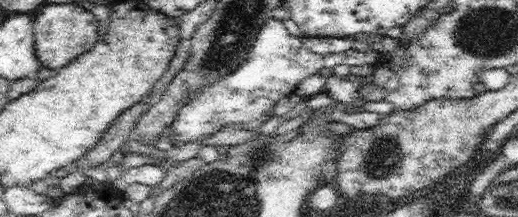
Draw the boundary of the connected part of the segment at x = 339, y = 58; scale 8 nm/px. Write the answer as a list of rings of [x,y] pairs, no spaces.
[[[276,18],[268,19],[247,61],[244,61],[233,75],[218,81],[213,87],[204,89],[201,97],[192,101],[184,110],[180,110],[171,125],[178,132],[180,144],[210,135],[224,125],[238,125],[252,131],[267,121],[275,103],[292,94],[298,83],[306,77],[317,75],[322,68],[332,71],[340,64],[349,67],[362,65],[375,60],[376,55],[376,52],[360,53],[353,49],[338,53],[315,53],[302,43],[300,37],[290,35],[282,21]]]

